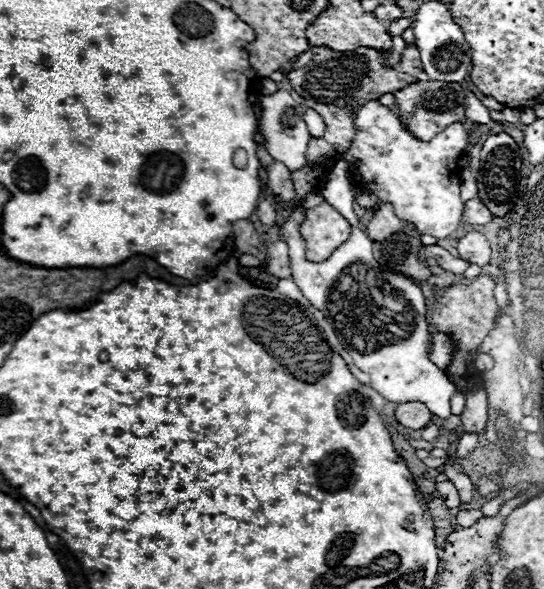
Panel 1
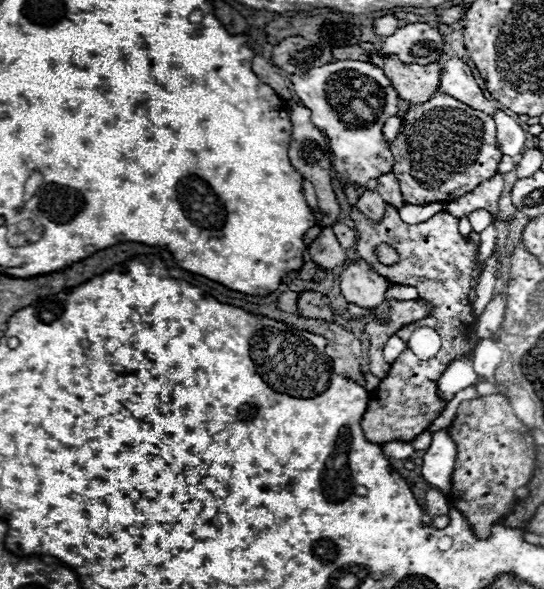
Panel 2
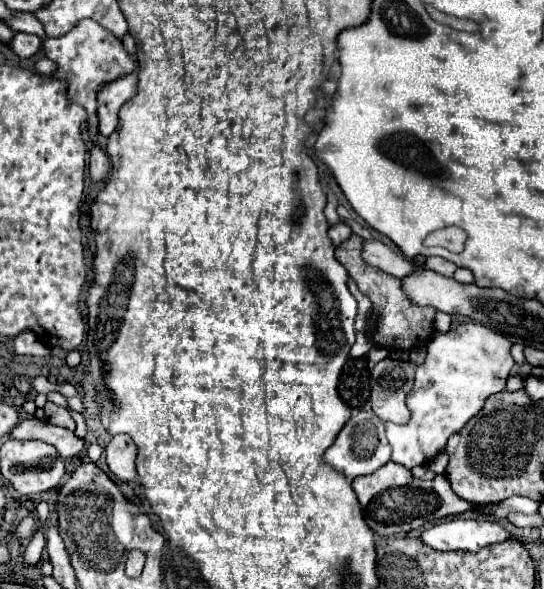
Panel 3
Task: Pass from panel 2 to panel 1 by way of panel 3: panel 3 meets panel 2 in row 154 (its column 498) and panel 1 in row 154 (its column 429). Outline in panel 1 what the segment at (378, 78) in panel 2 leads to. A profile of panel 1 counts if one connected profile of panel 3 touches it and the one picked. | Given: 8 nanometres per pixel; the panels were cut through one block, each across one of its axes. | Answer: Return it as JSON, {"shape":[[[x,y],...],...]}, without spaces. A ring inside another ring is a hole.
{"shape":[[[368,102],[364,108],[356,112],[356,136],[352,140],[352,146],[348,152],[344,152],[344,158],[350,162],[350,168],[366,182],[372,186],[366,186],[368,192],[376,194],[382,202],[390,202],[404,222],[414,224],[414,228],[420,234],[430,234],[436,240],[448,238],[460,224],[462,212],[464,212],[464,202],[460,200],[460,178],[458,178],[458,168],[460,160],[464,156],[464,148],[470,142],[470,130],[468,124],[464,122],[454,122],[446,127],[438,136],[428,142],[416,140],[414,136],[408,134],[408,130],[402,128],[396,108],[384,108],[376,102]]]}

